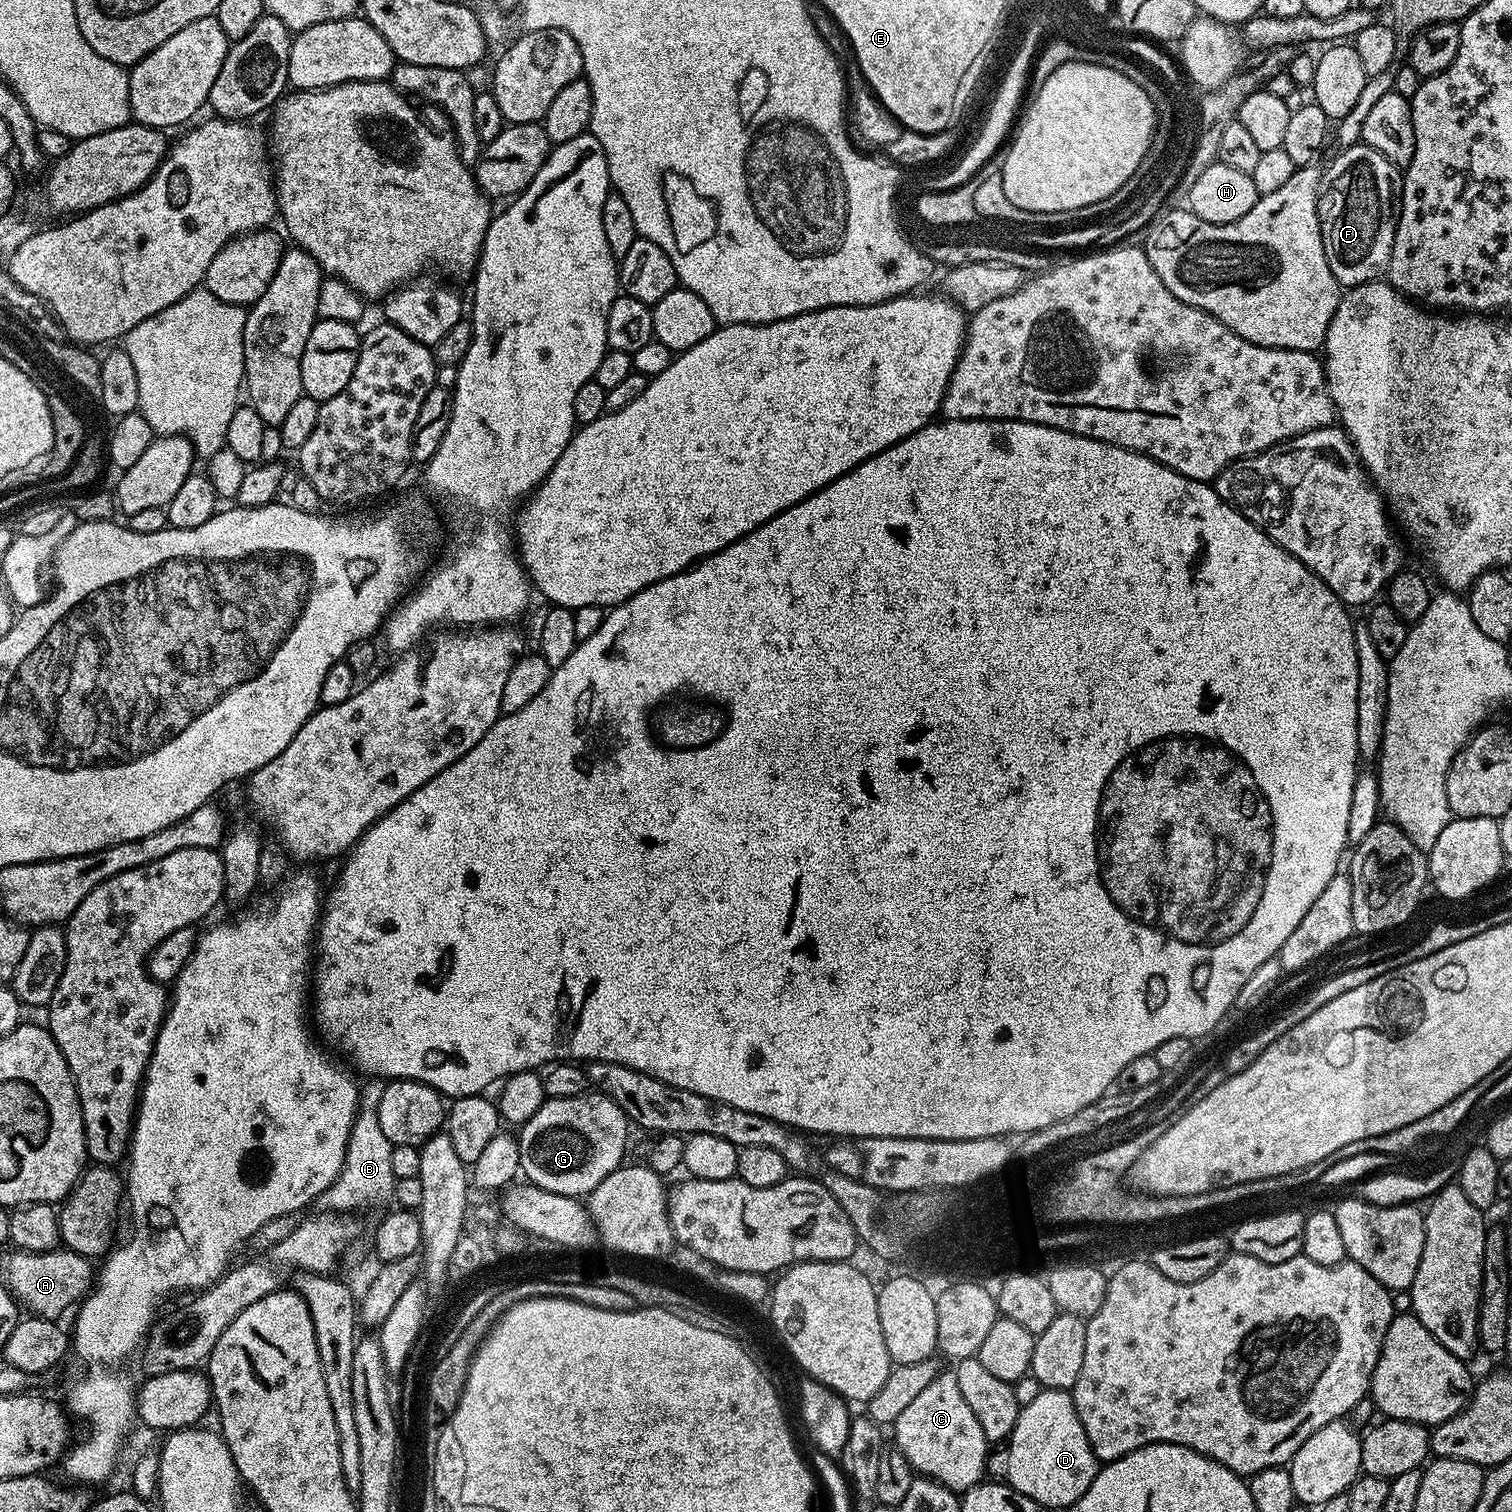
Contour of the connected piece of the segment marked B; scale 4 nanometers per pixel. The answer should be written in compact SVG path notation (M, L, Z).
M369 1076L361 1083L359 1106L355 1124L351 1128L350 1142L347 1144L344 1166L338 1178L316 1201L321 1211L352 1214L368 1207L376 1198L390 1200L393 1197L396 1179L391 1169L391 1155L394 1145L383 1133L381 1119L378 1118L378 1105L382 1102L387 1084L382 1076Z

